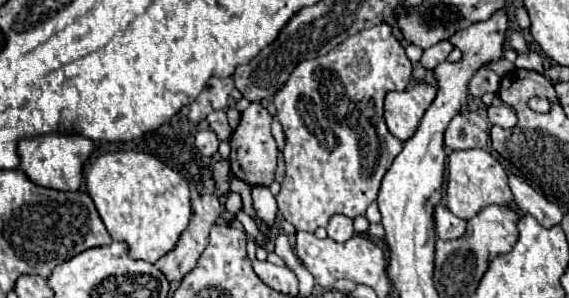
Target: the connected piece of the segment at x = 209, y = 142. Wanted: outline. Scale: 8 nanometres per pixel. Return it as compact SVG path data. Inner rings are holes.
M200 130L196 134L196 148L202 156L214 156L218 152L218 144L220 142L212 130Z

